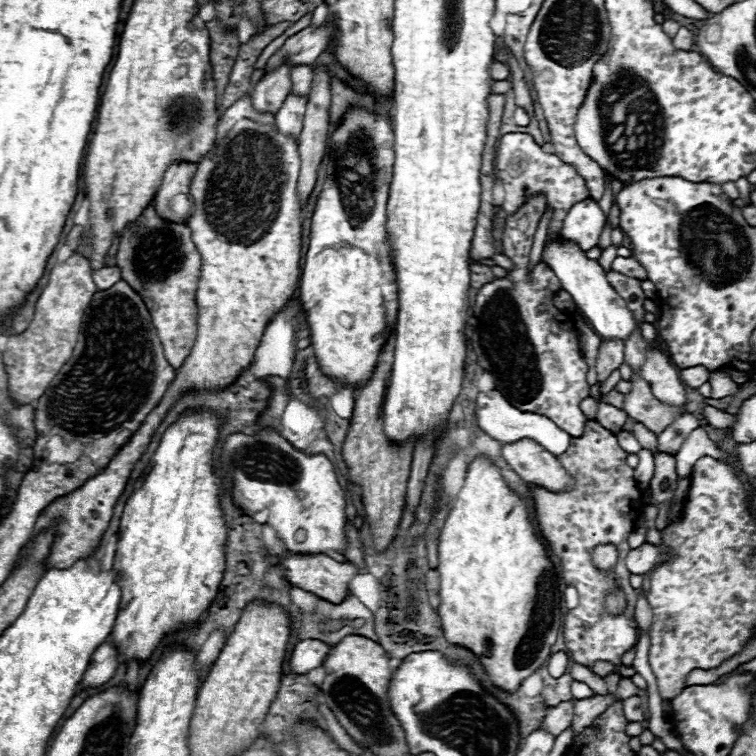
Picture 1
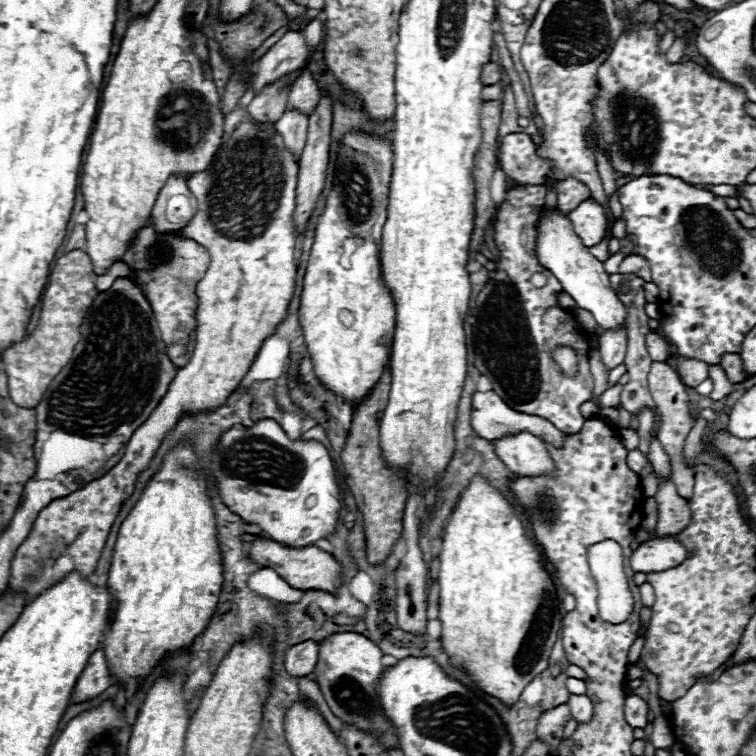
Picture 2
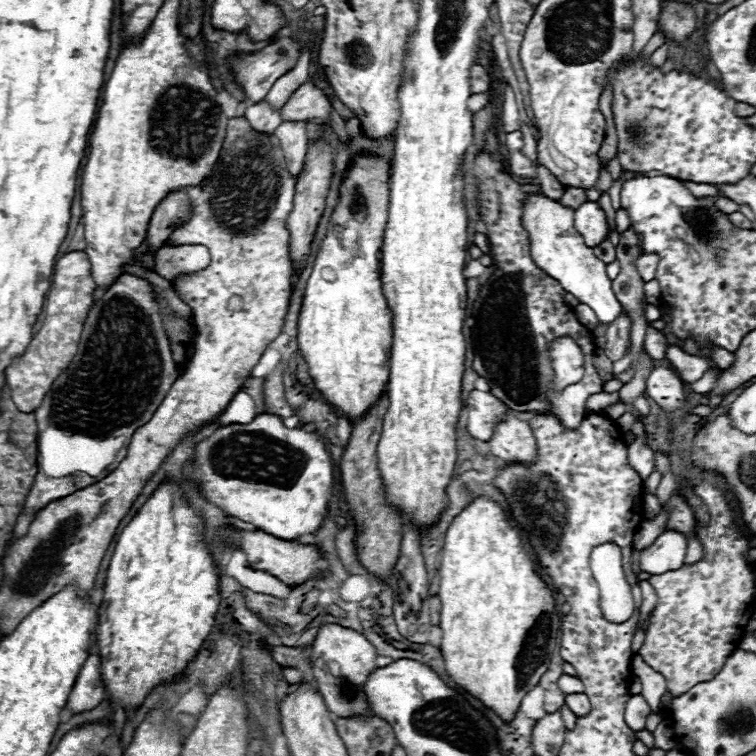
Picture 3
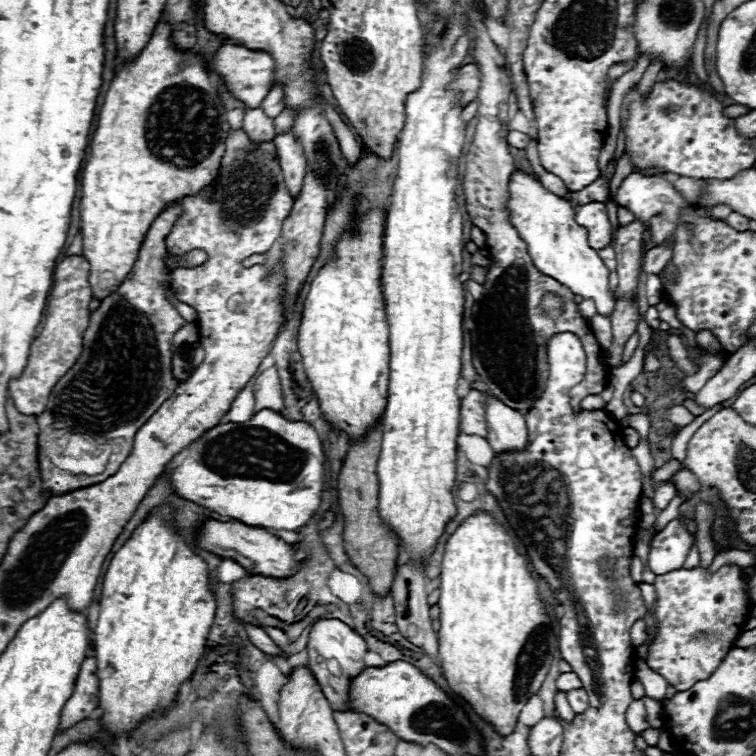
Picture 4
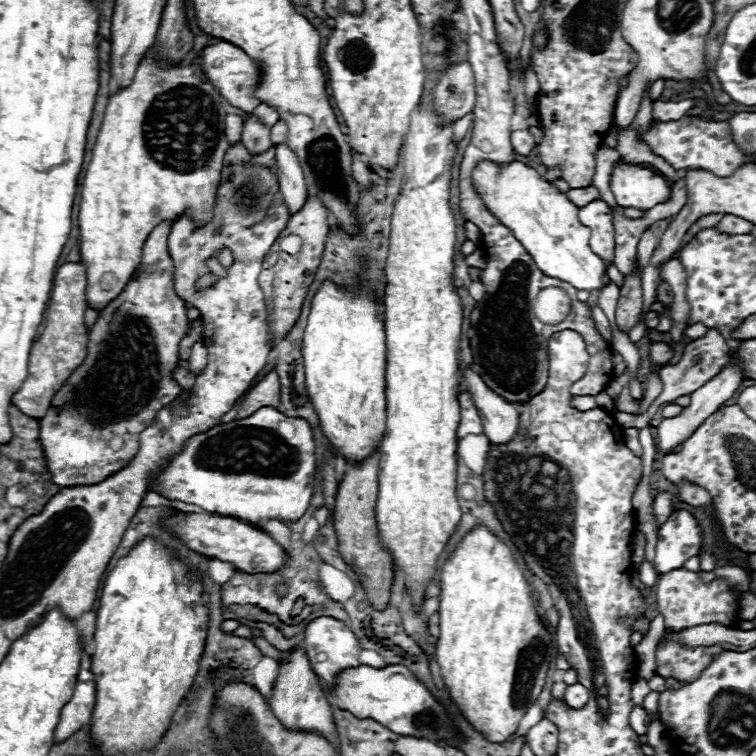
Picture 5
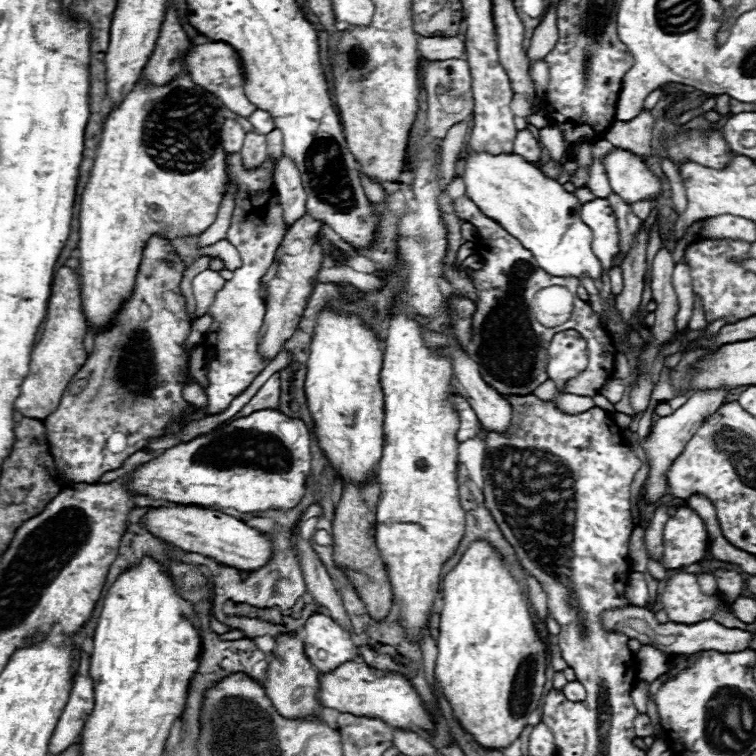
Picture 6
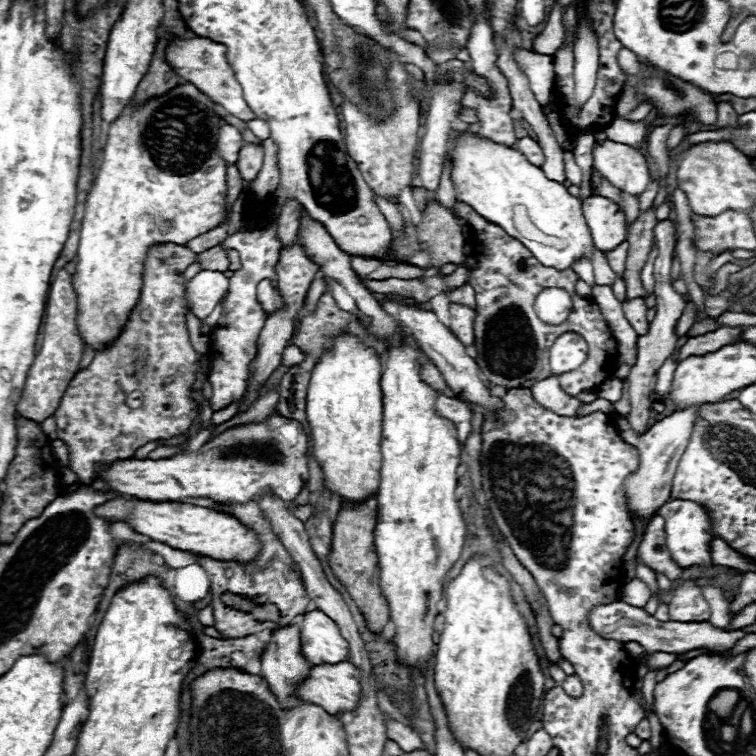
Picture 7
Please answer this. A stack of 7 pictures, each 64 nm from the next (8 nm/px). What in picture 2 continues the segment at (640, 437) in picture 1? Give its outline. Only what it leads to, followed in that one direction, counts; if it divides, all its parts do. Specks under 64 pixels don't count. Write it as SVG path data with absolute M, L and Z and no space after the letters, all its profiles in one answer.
M656 438L650 440L650 452L648 452L648 458L654 466L654 472L668 472L668 462L670 462L670 456L662 450L660 442Z

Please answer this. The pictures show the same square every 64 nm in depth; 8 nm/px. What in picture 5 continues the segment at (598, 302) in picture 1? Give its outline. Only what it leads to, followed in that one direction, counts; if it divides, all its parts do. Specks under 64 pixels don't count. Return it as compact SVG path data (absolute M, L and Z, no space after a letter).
M484 162L474 170L474 182L480 186L488 208L514 232L546 276L568 282L576 290L602 292L604 262L590 250L590 228L578 222L578 206L574 206L566 194L558 192L536 170L522 162L512 162L502 172L498 172L494 164Z

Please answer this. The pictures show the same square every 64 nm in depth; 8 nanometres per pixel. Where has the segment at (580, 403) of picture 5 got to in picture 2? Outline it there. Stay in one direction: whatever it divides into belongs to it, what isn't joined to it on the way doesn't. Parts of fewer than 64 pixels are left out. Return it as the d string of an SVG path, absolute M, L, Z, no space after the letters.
M616 384L614 388L608 388L600 396L600 404L602 406L618 406L620 404L620 392L622 392L622 384Z

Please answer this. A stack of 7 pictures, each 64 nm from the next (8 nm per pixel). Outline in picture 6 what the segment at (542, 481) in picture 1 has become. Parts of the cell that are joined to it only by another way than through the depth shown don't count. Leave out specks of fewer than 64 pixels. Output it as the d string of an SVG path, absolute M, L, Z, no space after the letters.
M426 334L424 338L426 338L428 344L434 344L434 346L448 346L448 348L450 348L450 354L452 354L452 360L454 360L454 362L452 362L452 364L454 364L452 386L454 386L456 394L464 396L464 398L470 402L470 406L474 408L474 412L476 412L476 416L478 416L482 428L488 430L488 432L498 432L498 434L508 432L508 428L510 428L510 424L512 424L512 408L510 408L508 400L506 400L504 396L500 396L494 388L490 388L490 386L482 380L476 362L474 362L468 354L462 352L460 344L458 344L454 338L448 338L448 336L444 336L444 334Z

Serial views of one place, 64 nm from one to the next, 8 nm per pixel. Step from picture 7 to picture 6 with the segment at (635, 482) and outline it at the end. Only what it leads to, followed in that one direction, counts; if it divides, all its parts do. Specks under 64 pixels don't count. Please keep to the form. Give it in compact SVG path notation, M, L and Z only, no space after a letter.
M726 388L706 390L706 392L694 392L684 406L680 406L674 414L660 418L660 420L652 426L650 438L648 438L646 442L642 442L636 434L632 436L632 438L646 450L646 456L648 456L650 474L648 474L648 480L646 480L646 498L648 498L650 502L658 502L658 500L662 498L662 494L664 494L664 490L666 490L666 470L668 470L668 466L670 466L672 460L684 450L686 442L688 442L688 440L694 436L694 432L702 426L702 422L706 420L706 416L714 414L714 412L722 406L722 402L724 402L724 398L726 398L728 392L730 392L730 390L726 390Z

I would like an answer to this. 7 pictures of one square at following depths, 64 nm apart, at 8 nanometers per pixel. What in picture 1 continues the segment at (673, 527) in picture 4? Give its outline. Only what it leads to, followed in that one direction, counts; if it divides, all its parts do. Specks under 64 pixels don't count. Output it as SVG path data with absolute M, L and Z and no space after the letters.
M642 544L638 548L632 548L624 562L632 574L646 574L658 560L666 560L666 550L654 548L652 544Z

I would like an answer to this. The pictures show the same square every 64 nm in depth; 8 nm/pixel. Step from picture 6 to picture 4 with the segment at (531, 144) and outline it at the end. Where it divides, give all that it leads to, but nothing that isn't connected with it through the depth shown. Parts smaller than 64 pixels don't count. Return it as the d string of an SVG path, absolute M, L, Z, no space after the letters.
M510 130L508 136L506 136L506 142L510 146L514 146L514 148L524 148L528 144L528 136L522 134L522 132L518 132L518 130Z

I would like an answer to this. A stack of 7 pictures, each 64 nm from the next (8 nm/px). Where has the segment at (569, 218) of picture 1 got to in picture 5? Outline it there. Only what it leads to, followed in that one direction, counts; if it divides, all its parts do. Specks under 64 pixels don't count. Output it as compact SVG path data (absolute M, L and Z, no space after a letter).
M594 200L580 208L578 220L592 230L590 248L604 260L614 260L614 226L612 212L602 200Z

